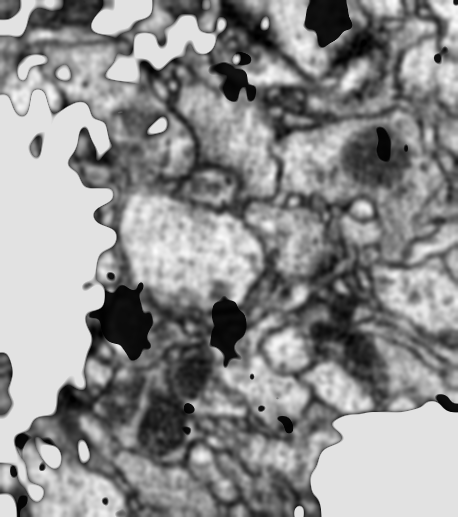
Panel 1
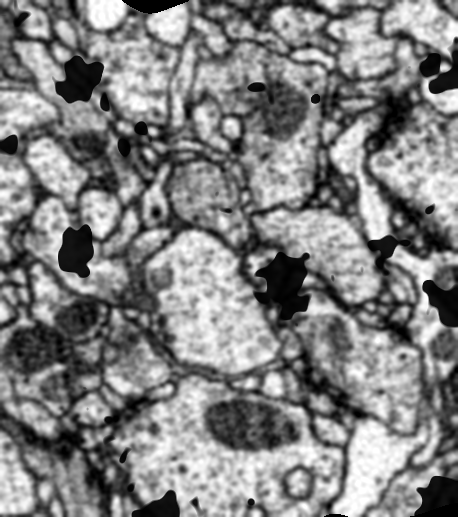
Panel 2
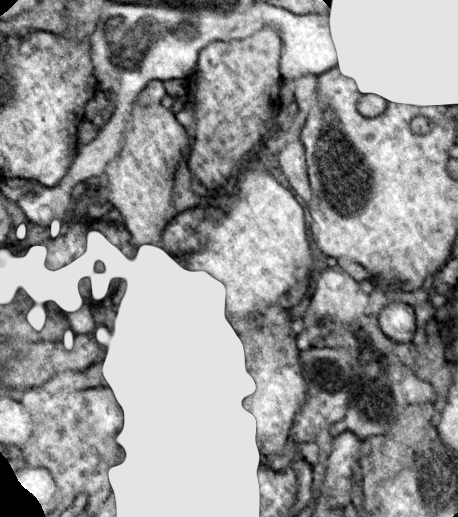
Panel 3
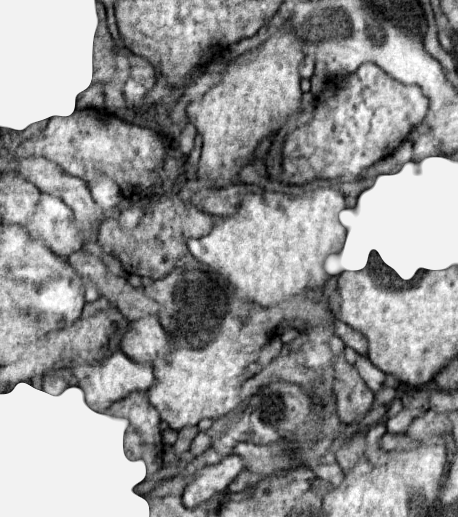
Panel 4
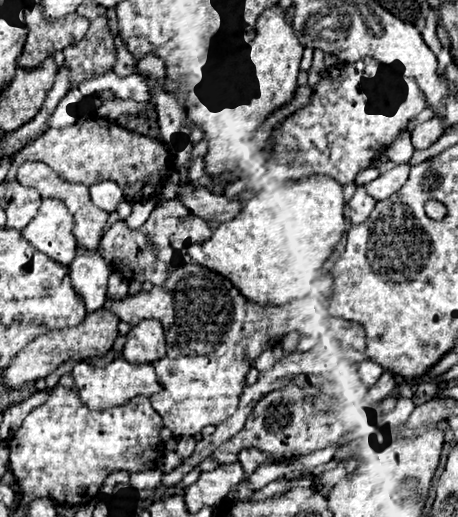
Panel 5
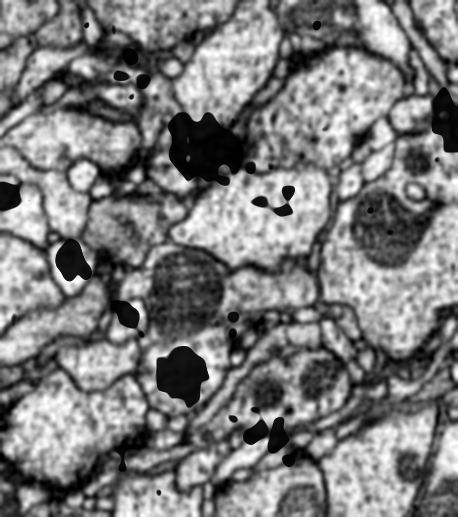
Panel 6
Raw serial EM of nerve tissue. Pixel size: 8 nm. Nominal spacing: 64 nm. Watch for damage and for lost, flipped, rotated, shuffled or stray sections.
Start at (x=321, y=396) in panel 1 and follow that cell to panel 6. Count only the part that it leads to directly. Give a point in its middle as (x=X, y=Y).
(x=94, y=366)

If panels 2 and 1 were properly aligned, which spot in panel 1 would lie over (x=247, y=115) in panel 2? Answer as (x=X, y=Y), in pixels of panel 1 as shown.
(x=374, y=190)

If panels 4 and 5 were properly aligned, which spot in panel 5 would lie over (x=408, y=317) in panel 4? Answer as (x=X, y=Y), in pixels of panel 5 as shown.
(x=405, y=311)

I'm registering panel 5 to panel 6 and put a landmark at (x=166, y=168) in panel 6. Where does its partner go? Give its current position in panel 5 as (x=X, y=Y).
(x=188, y=186)

